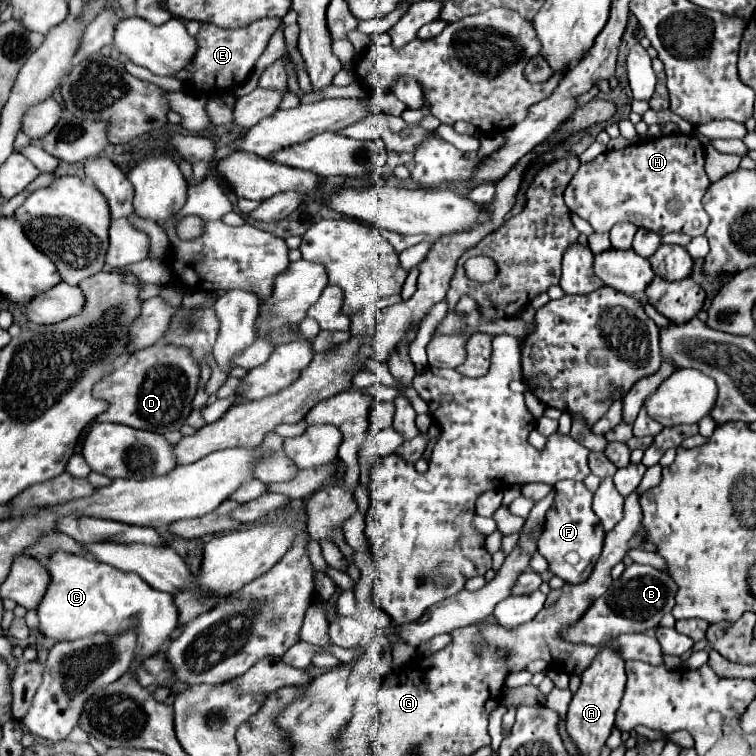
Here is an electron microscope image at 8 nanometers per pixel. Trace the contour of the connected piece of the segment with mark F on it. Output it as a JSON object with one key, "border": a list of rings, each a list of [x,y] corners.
{"border":[[[563,480],[555,484],[555,500],[545,516],[545,528],[539,536],[539,554],[547,560],[549,572],[563,578],[569,584],[585,582],[601,554],[605,530],[591,508],[593,494],[583,482]]]}

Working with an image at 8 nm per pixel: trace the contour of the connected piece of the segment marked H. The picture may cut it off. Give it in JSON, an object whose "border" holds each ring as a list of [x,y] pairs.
{"border":[[[677,132],[661,138],[643,140],[623,150],[607,150],[595,160],[581,164],[581,168],[565,190],[565,204],[571,212],[587,220],[595,232],[609,232],[617,222],[631,222],[639,228],[643,226],[657,234],[685,232],[689,236],[701,236],[709,226],[709,216],[701,204],[701,198],[707,192],[709,184],[711,182],[705,174],[703,144],[695,136]]]}

